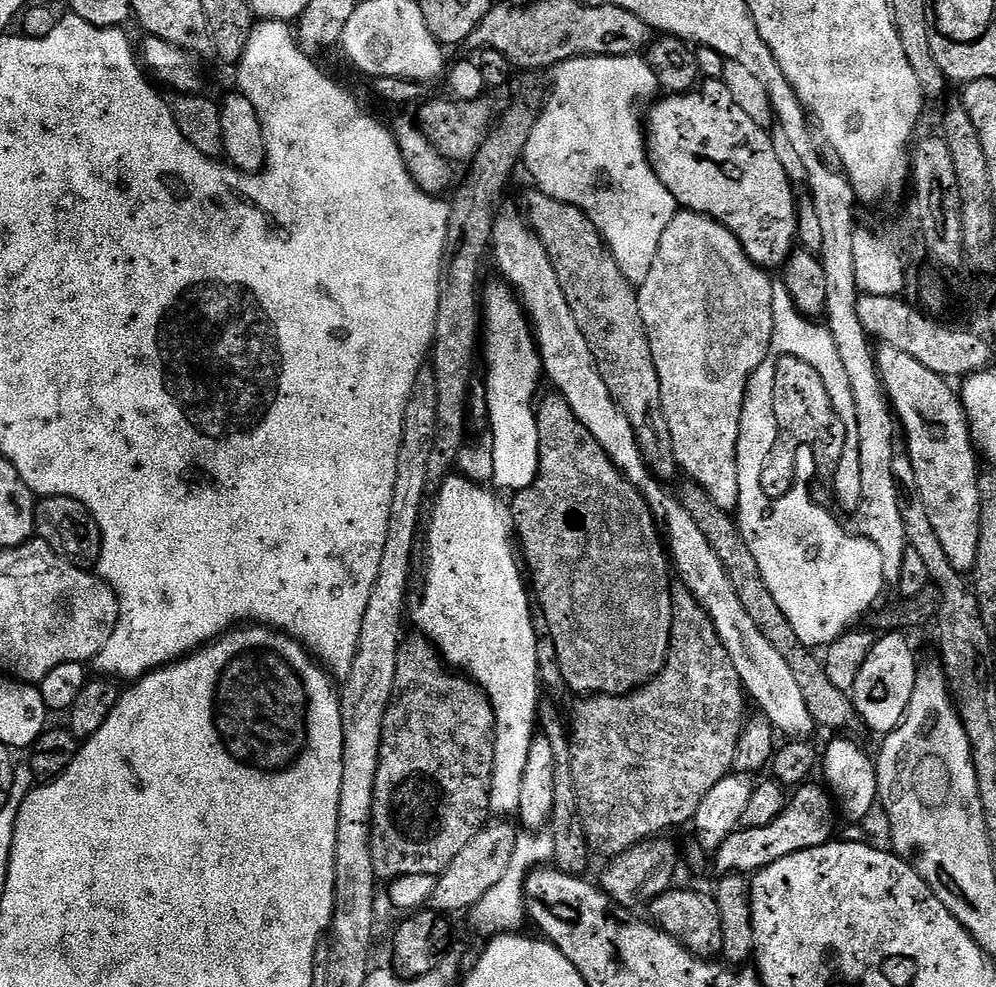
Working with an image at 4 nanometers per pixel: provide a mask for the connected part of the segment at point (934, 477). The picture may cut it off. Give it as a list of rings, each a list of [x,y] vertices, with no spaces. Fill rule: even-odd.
[[[880,344],[874,355],[876,369],[884,384],[890,408],[898,421],[899,431],[900,428],[904,431],[904,444],[908,447],[905,448],[906,455],[910,458],[910,466],[914,466],[914,479],[918,481],[918,495],[922,497],[922,506],[926,506],[926,518],[930,518],[930,526],[933,527],[946,558],[950,559],[950,564],[961,574],[971,573],[980,536],[980,470],[976,464],[978,454],[972,442],[963,399],[957,391],[954,392],[945,377],[934,374],[934,370],[922,366],[917,358],[910,357],[905,351]]]

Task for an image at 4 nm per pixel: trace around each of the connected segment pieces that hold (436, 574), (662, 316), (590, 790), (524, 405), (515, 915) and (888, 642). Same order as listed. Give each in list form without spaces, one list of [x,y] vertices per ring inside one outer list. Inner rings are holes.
[[[449,474],[439,481],[438,488],[440,493],[436,496],[436,501],[431,501],[430,511],[426,516],[426,531],[422,536],[422,552],[424,548],[424,593],[420,596],[420,601],[416,604],[416,609],[411,609],[410,616],[416,619],[416,624],[421,633],[432,641],[437,652],[444,657],[445,661],[453,669],[463,670],[471,679],[480,685],[480,689],[488,695],[488,701],[492,703],[494,718],[496,719],[496,741],[494,742],[494,774],[492,775],[492,785],[490,786],[490,809],[496,812],[497,817],[504,818],[507,812],[512,814],[519,813],[520,799],[522,798],[522,773],[526,770],[526,758],[530,756],[530,746],[532,740],[538,735],[538,709],[542,703],[542,685],[540,675],[538,674],[538,634],[533,629],[533,623],[530,622],[531,606],[530,588],[526,583],[525,573],[522,571],[521,561],[518,559],[517,549],[514,547],[514,525],[512,522],[512,513],[504,504],[495,496],[495,491],[487,492],[487,487],[481,486],[468,480],[467,477],[459,474]]]
[[[683,210],[677,211],[673,216],[670,226],[666,226],[666,234],[662,234],[662,242],[658,242],[658,254],[654,254],[654,266],[650,266],[650,274],[646,278],[646,282],[639,285],[638,295],[640,298],[640,317],[644,323],[644,333],[648,339],[648,345],[650,346],[650,354],[652,355],[654,362],[654,370],[658,376],[658,386],[660,387],[660,414],[662,417],[663,427],[666,429],[666,439],[671,447],[672,456],[675,458],[679,471],[685,472],[687,479],[693,484],[697,484],[710,496],[714,502],[714,506],[718,506],[722,512],[729,514],[735,513],[736,503],[738,502],[738,466],[736,465],[736,447],[738,446],[738,430],[740,429],[740,423],[742,422],[742,402],[744,401],[744,395],[746,394],[746,386],[750,382],[750,378],[754,374],[754,370],[758,370],[758,366],[762,366],[762,362],[766,358],[766,354],[770,350],[770,342],[772,341],[772,335],[774,334],[774,306],[772,305],[772,299],[774,298],[774,290],[772,289],[774,280],[770,278],[769,273],[765,269],[757,267],[755,263],[746,253],[742,250],[742,246],[736,238],[734,238],[731,231],[728,228],[724,228],[716,220],[709,219],[708,216],[700,216],[697,212],[686,212]]]
[[[676,590],[672,594],[672,645],[668,647],[668,658],[665,660],[662,670],[648,684],[637,688],[635,692],[629,692],[627,696],[594,696],[584,698],[580,705],[570,716],[570,743],[572,745],[572,777],[574,778],[574,790],[576,801],[580,807],[580,817],[584,823],[584,829],[588,835],[588,847],[593,853],[607,858],[615,858],[633,848],[636,844],[642,844],[649,838],[659,837],[667,828],[676,828],[679,824],[695,821],[698,806],[702,806],[702,798],[722,782],[732,772],[734,762],[734,750],[738,744],[740,731],[744,728],[746,711],[746,693],[740,684],[738,674],[718,638],[714,626],[708,621],[708,616],[703,608],[687,590]]]
[[[497,282],[486,288],[482,292],[482,356],[484,352],[484,360],[488,363],[486,421],[488,420],[489,426],[492,427],[490,447],[494,460],[493,481],[497,489],[505,488],[508,494],[515,494],[529,488],[536,481],[538,474],[540,461],[536,421],[538,408],[534,401],[537,399],[536,391],[540,388],[540,380],[542,384],[544,364],[540,361],[540,350],[536,346],[532,325],[520,301],[517,300],[516,293],[503,282]]]
[[[520,834],[516,837],[514,858],[510,862],[510,870],[470,910],[472,928],[483,938],[495,938],[505,934],[516,934],[526,924],[526,901],[524,899],[524,881],[529,872],[537,866],[544,866],[551,861],[554,854],[554,838],[551,834]]]
[[[892,630],[888,636],[880,636],[862,671],[858,674],[858,682],[854,682],[850,699],[859,714],[863,727],[873,728],[879,734],[893,732],[904,720],[906,706],[910,706],[910,694],[914,694],[914,682],[918,671],[916,656],[912,653],[912,644],[900,630]]]

